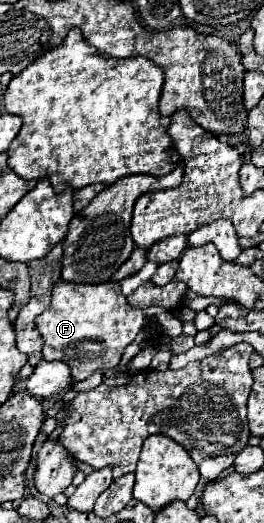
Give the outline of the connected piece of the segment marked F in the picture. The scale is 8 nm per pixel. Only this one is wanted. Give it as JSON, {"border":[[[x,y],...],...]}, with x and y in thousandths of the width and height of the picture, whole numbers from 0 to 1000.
{"border":[[[223,537],[223,545],[201,549],[193,583],[133,610],[133,625],[170,648],[163,686],[254,694],[269,702],[269,725],[314,728],[352,717],[352,709],[443,702],[473,663],[496,660],[549,625],[549,602],[534,591],[481,579],[443,537],[375,545]]]}

